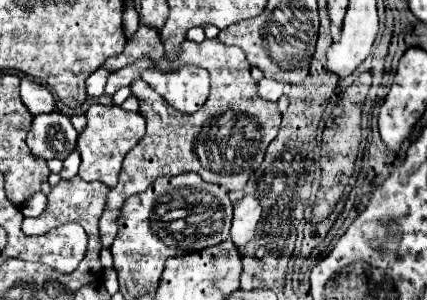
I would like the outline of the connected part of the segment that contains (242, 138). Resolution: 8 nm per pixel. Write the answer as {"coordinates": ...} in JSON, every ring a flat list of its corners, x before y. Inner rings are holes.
{"coordinates":[[185,40,177,58,195,60,197,66,211,74,211,94,199,112,181,114,153,92,149,84,143,80,133,82,131,92,139,100,139,114,147,120,147,132,125,156,119,184,107,196,107,206,99,224,105,246,111,246,117,236,117,218,123,202,129,196,147,190,155,178,195,172,205,182,219,184,229,192,243,190,249,176,263,162,269,142,279,132,281,114,277,104,263,100,257,94,257,82,251,78,251,66,241,48,221,44,219,40,203,40,201,44]]}

